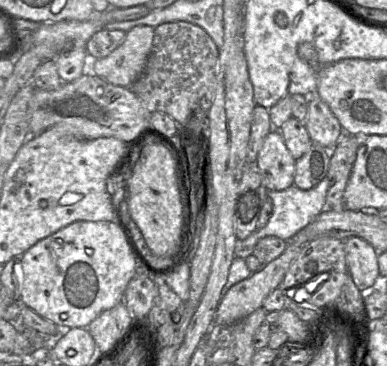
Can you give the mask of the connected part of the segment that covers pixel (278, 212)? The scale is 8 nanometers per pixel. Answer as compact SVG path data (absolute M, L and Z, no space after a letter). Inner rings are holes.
M327 176L315 187L302 190L295 185L281 191L267 191L273 202L273 213L267 225L254 236L276 236L289 241L310 224L324 209L329 179Z

